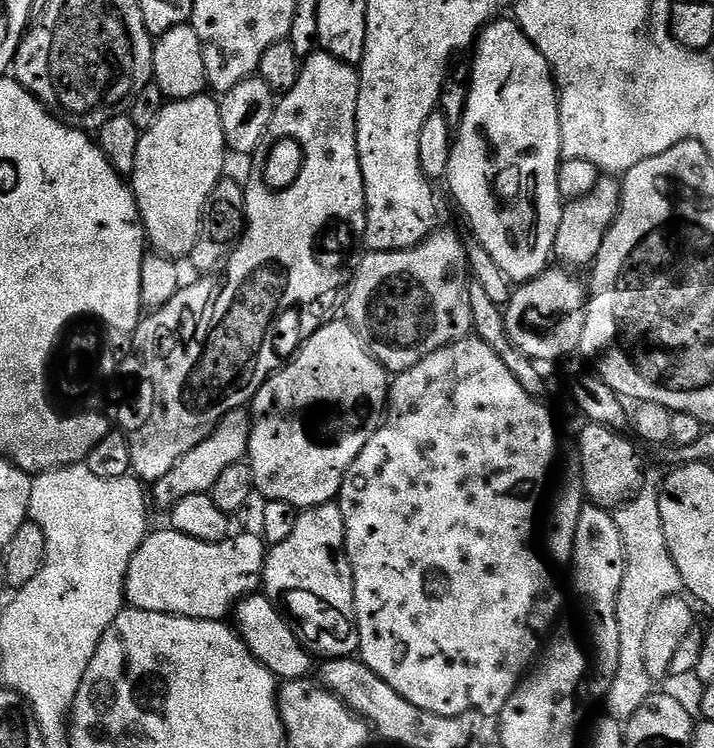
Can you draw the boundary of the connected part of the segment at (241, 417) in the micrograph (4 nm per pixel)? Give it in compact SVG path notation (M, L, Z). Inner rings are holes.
M247 407L223 416L219 424L208 433L207 438L198 446L194 446L190 454L183 456L174 466L174 470L166 474L166 478L157 480L151 485L150 496L155 507L157 504L164 510L171 510L175 504L182 502L182 498L190 498L190 494L211 493L214 482L218 482L218 478L230 466L241 463L247 457L251 433L252 414Z

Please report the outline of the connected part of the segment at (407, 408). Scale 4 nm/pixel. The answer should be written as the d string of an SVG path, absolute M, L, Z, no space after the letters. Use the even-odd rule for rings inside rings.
M470 334L465 340L434 350L434 354L422 358L422 362L410 366L410 370L399 373L391 381L384 422L370 442L362 446L362 454L354 458L350 470L344 475L338 503L344 519L344 549L348 552L354 578L356 629L360 635L358 656L378 678L418 710L451 717L464 715L467 711L480 711L486 718L499 717L506 702L541 655L546 637L553 631L552 623L560 612L564 596L566 600L565 589L564 592L560 589L560 571L571 565L578 518L586 497L580 469L573 461L571 464L564 460L560 436L546 405L526 394L518 378L510 374L506 362L502 362L486 342Z

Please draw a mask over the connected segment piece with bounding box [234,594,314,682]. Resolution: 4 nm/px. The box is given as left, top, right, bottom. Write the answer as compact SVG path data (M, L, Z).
M263 594L245 596L234 609L234 627L240 633L240 639L250 650L250 654L254 654L254 658L262 662L262 666L266 666L266 670L270 670L277 681L303 680L313 675L312 653L307 652L300 644L292 625L269 602L267 596Z

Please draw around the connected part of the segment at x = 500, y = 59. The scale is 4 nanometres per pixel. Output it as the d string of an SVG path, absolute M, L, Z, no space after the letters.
M497 18L485 26L476 38L471 56L466 110L462 114L462 122L454 132L446 185L448 184L449 190L452 191L457 206L464 211L464 216L468 219L469 226L472 227L471 235L482 246L486 246L486 254L490 254L490 258L494 258L494 262L498 262L498 270L502 270L502 274L517 285L527 284L535 276L541 276L553 259L554 234L558 234L558 222L562 222L566 203L558 190L558 170L562 163L560 94L556 90L556 80L552 77L552 68L549 67L546 58L542 58L542 50L538 50L538 46L534 46L534 42L530 42L530 38L526 38L526 34L520 29L520 25L516 23L515 19Z

